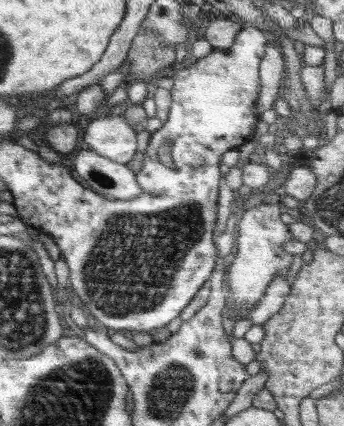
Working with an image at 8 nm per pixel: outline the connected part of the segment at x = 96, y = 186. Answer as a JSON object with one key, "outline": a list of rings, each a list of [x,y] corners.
{"outline":[[[81,150],[75,155],[74,171],[82,179],[82,185],[88,185],[88,189],[110,201],[132,200],[142,193],[137,174],[131,167],[92,150]]]}

